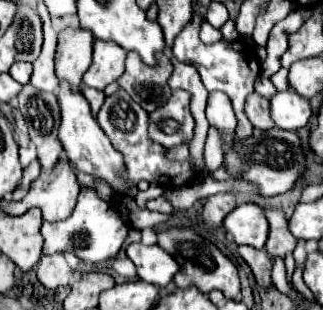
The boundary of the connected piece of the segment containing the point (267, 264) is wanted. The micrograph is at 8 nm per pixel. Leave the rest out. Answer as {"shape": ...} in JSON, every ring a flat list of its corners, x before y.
{"shape":[[237,247,237,255,249,265,257,287,267,287,271,283,271,261,265,249,253,249,253,247]]}

